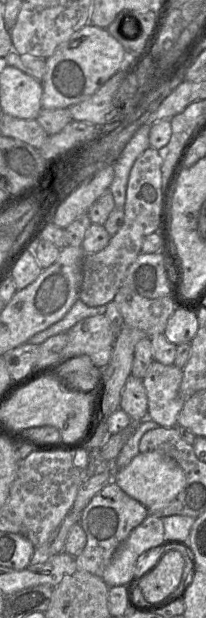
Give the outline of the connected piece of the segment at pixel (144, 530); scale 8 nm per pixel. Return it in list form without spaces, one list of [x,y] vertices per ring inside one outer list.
[[[149,514],[115,551],[102,579],[109,587],[125,585],[142,555],[164,540],[162,518]]]

